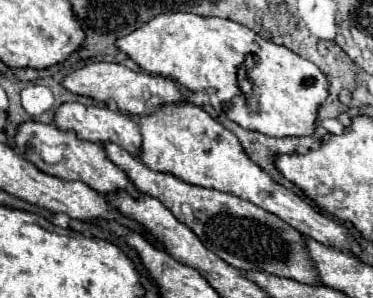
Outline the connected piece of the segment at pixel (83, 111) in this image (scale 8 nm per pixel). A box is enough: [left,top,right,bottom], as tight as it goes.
[56,103,142,157]

